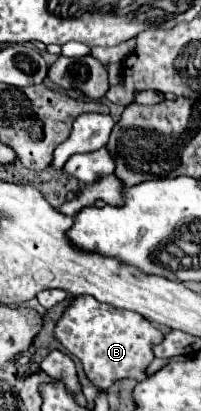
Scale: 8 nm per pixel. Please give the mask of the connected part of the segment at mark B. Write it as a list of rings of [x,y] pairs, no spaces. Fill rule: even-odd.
[[[75,296],[55,324],[53,332],[61,346],[83,362],[87,378],[99,390],[109,388],[115,380],[121,378],[135,378],[137,382],[145,380],[147,366],[155,358],[153,348],[165,338],[165,334],[141,314],[101,304],[93,296]]]

